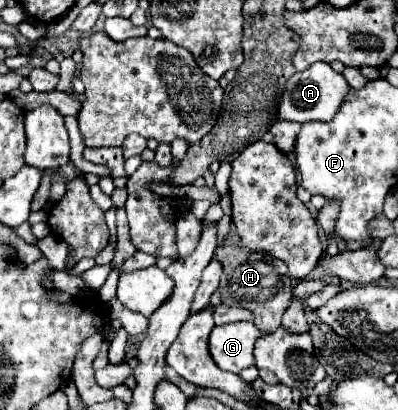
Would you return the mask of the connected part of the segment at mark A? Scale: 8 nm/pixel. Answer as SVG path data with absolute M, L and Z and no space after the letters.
M317 62L313 66L309 66L303 72L295 72L287 84L285 90L279 98L279 106L277 106L277 118L279 120L291 120L291 122L329 122L329 118L333 118L333 114L337 112L337 106L341 104L341 100L345 98L345 94L349 92L349 84L347 80L337 74L329 64L325 62Z

